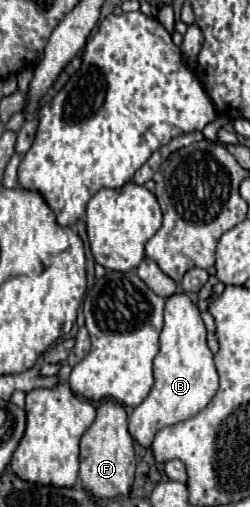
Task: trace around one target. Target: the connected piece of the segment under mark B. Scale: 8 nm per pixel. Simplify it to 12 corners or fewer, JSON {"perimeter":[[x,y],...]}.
{"perimeter":[[185,292],[165,300],[155,384],[129,416],[147,448],[219,390],[207,328]]}

